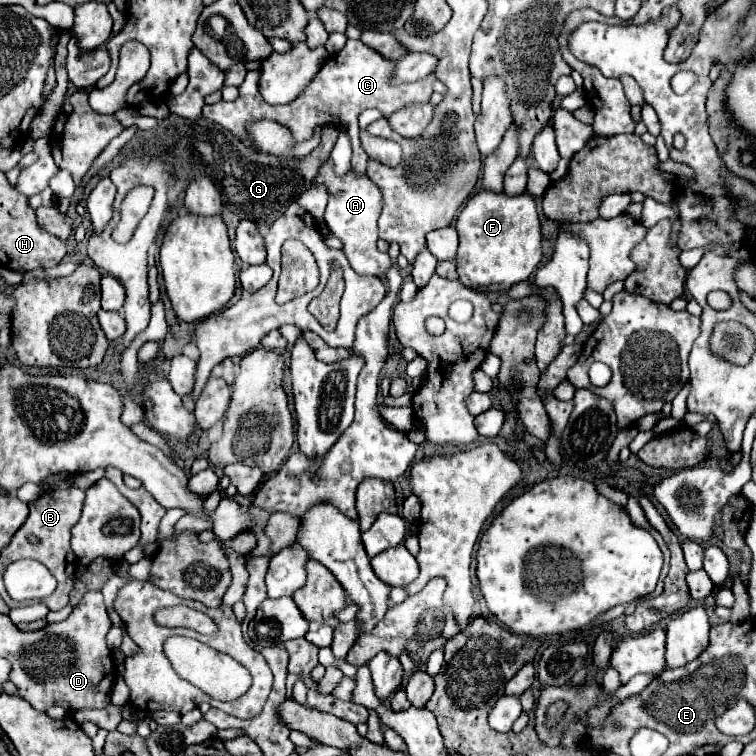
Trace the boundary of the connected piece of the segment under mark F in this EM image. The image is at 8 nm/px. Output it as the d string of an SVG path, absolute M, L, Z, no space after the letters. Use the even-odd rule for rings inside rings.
M480 190L458 214L456 230L460 234L460 248L456 256L458 268L462 268L460 282L466 286L466 276L474 280L468 288L478 290L496 284L498 290L508 290L512 284L528 280L542 260L540 222L536 204L528 192L508 196L504 192Z

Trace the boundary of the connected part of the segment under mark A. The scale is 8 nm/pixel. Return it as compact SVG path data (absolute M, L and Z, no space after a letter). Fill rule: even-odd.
M328 160L326 166L322 166L322 172L318 172L316 184L328 184L330 188L330 210L326 210L326 228L342 240L342 252L346 254L350 266L358 274L368 276L386 276L386 272L392 268L392 258L388 254L378 252L378 216L382 206L382 192L378 186L372 184L372 180L356 178L352 172L348 172L344 178L338 178L332 170L332 162Z

